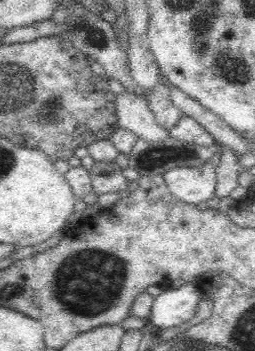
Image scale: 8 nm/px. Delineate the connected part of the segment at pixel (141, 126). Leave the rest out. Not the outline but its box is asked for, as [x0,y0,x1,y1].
[115,88,169,142]

